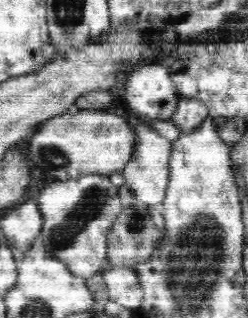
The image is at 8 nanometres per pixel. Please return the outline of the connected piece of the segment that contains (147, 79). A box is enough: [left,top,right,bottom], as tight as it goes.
[124,59,182,120]

